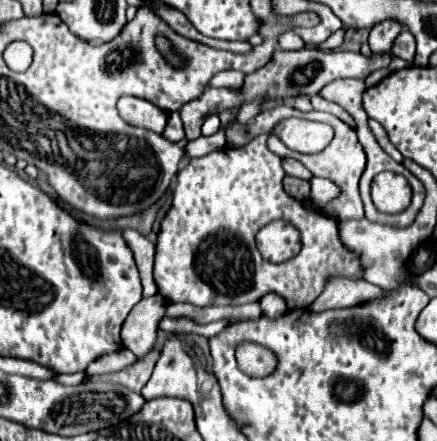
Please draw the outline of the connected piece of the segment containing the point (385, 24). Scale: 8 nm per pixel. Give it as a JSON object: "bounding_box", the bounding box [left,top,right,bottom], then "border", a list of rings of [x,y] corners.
{"bounding_box":[368,20,402,52],"border":[[[382,20],[370,30],[368,44],[372,52],[388,52],[394,38],[402,32],[402,24],[398,20]]]}

